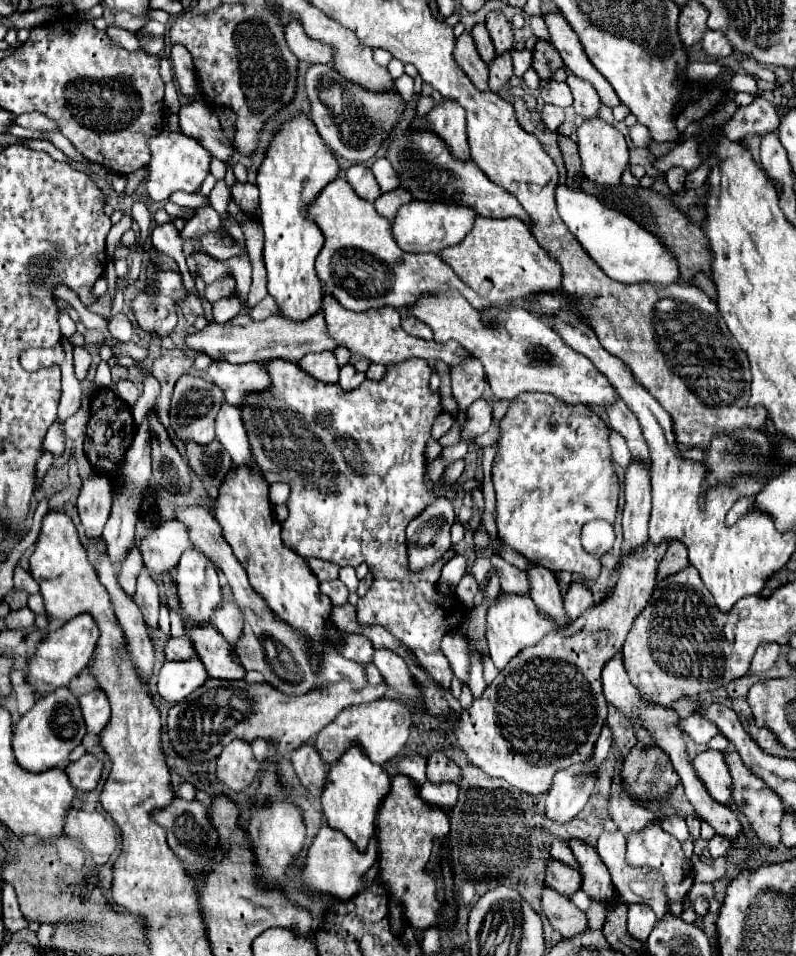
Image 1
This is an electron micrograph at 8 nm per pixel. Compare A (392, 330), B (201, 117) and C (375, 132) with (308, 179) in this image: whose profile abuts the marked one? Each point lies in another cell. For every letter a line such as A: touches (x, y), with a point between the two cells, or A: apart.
A: touches (322, 301)
B: apart
C: touches (319, 134)

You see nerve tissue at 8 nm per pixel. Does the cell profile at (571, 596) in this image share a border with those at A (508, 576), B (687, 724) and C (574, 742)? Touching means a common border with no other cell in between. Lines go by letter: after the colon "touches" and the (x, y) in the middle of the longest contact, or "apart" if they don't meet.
A: apart
B: apart
C: touches (584, 611)

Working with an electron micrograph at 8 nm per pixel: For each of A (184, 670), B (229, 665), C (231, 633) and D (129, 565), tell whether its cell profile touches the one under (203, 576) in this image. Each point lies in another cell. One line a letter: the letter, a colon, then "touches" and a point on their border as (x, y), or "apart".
A: apart
B: touches (197, 625)
C: touches (216, 610)
D: apart

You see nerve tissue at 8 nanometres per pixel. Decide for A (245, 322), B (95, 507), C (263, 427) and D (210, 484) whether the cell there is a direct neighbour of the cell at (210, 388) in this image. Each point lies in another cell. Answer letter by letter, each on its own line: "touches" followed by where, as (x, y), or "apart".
A: apart
B: apart
C: apart
D: touches (200, 443)

